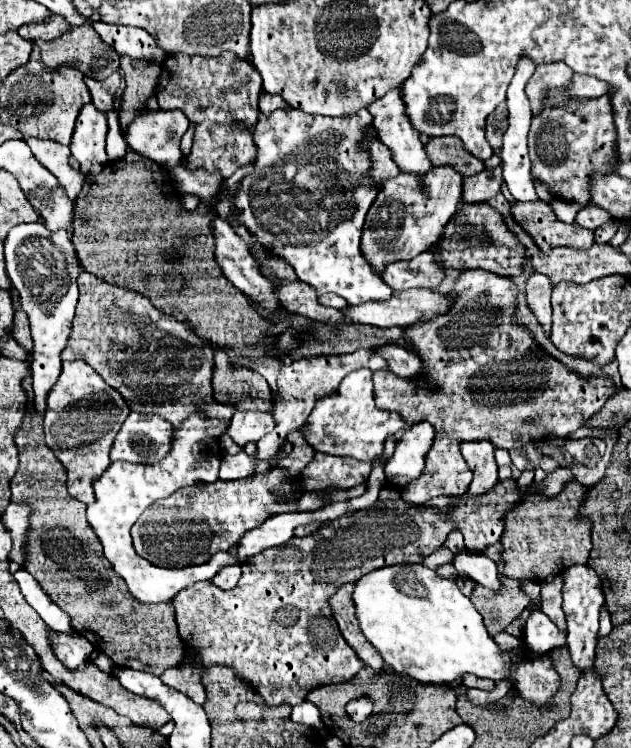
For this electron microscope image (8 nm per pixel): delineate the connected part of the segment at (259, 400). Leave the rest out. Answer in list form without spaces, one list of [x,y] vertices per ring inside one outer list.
[[[215,350],[211,382],[213,396],[219,402],[241,402],[241,410],[269,410],[273,406],[267,380],[249,368],[235,368],[223,350]]]

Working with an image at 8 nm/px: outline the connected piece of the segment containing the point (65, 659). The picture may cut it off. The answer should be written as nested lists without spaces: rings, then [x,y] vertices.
[[[51,632],[49,636],[51,646],[55,650],[55,656],[69,668],[75,670],[81,662],[85,662],[91,652],[93,652],[93,644],[89,644],[89,640],[85,640],[83,636],[77,634],[61,634],[61,632]]]

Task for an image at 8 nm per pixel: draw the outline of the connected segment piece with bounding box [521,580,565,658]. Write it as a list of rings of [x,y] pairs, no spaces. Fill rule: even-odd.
[[[521,580],[521,590],[525,592],[525,596],[529,596],[531,604],[529,604],[529,618],[525,624],[525,632],[523,632],[523,642],[525,648],[529,652],[529,658],[539,658],[541,654],[545,654],[547,650],[555,648],[555,646],[563,646],[565,644],[565,634],[559,632],[559,628],[549,620],[547,614],[541,612],[539,608],[539,584],[531,582],[531,580]]]

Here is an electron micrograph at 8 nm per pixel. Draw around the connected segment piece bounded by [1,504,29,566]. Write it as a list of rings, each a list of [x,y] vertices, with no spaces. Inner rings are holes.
[[[9,504],[1,520],[13,536],[13,550],[9,554],[9,560],[23,566],[23,542],[25,542],[25,532],[29,528],[29,508],[25,508],[25,504]]]

